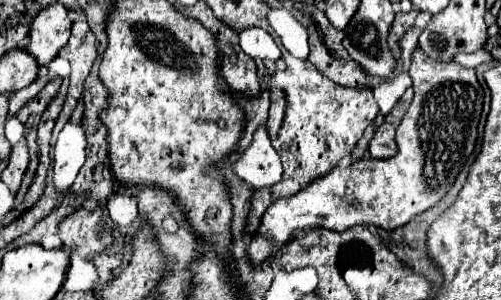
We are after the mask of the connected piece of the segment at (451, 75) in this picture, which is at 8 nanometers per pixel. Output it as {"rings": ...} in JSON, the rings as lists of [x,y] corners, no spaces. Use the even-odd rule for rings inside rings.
{"rings":[[[421,49],[413,53],[409,75],[413,79],[413,101],[403,115],[399,127],[397,127],[397,155],[391,159],[361,159],[353,161],[349,167],[341,169],[335,167],[327,175],[311,181],[305,189],[291,197],[277,199],[261,217],[259,229],[253,235],[247,257],[253,267],[261,265],[265,259],[271,257],[273,245],[287,243],[297,229],[309,229],[309,227],[325,227],[333,231],[349,229],[357,223],[373,223],[379,229],[391,231],[393,227],[403,227],[413,219],[413,215],[419,215],[433,207],[453,185],[457,173],[461,171],[467,157],[473,153],[475,139],[477,139],[477,125],[483,111],[483,89],[475,77],[473,69],[467,69],[455,61],[433,61],[429,59]]]}

